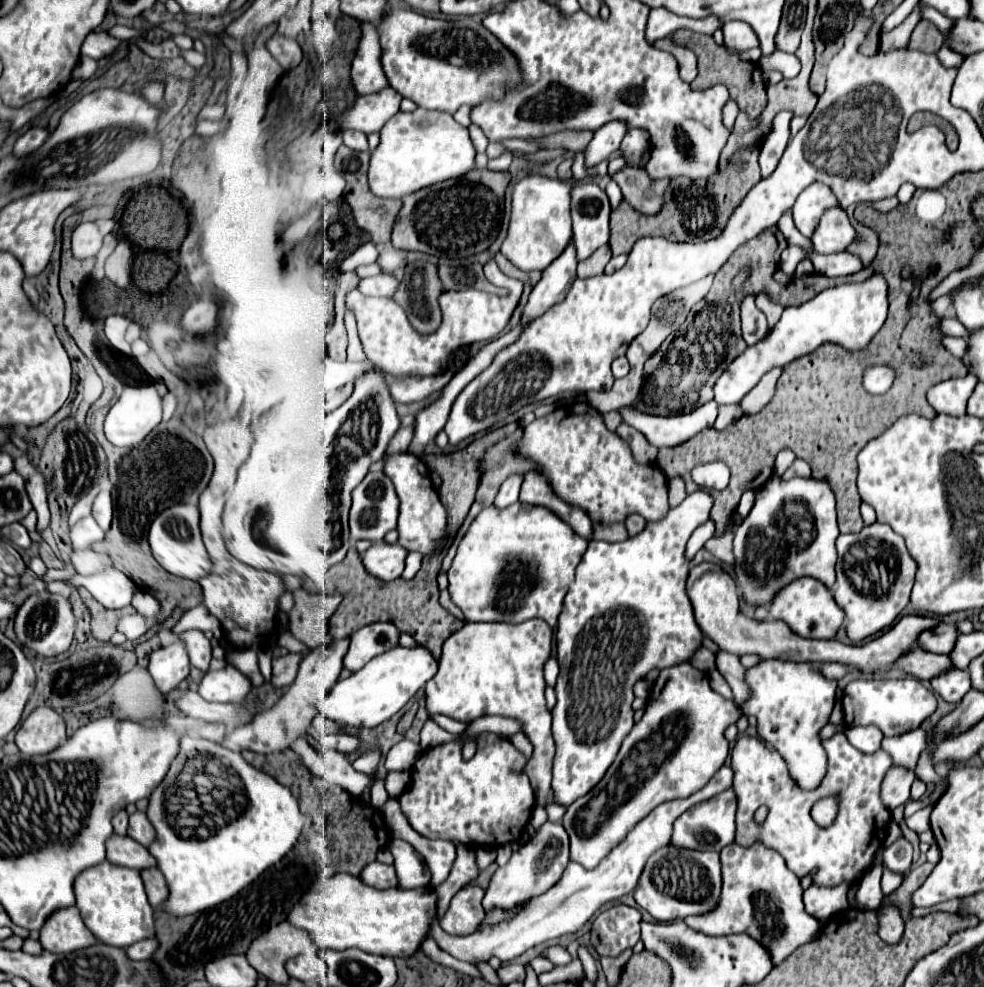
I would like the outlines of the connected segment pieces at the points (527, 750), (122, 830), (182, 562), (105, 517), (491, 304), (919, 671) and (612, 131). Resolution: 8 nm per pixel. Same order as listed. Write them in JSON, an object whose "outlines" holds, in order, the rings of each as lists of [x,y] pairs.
{"outlines":[[[[516,732],[516,734],[512,734],[510,736],[510,742],[526,756],[526,758],[530,758],[532,756],[532,744],[528,742],[528,738],[524,738],[524,734],[522,732]]],[[[120,810],[116,814],[116,818],[112,820],[112,826],[114,826],[114,832],[120,834],[120,836],[126,836],[128,834],[128,814],[124,810]]],[[[176,504],[162,514],[156,516],[156,520],[150,526],[150,548],[156,558],[156,562],[170,574],[188,578],[188,580],[198,580],[202,576],[208,576],[212,572],[212,560],[204,548],[200,528],[198,528],[198,506],[194,504]]],[[[100,492],[94,498],[92,516],[96,518],[96,522],[100,524],[102,530],[110,528],[110,522],[112,522],[112,498],[110,498],[110,492]]],[[[516,282],[516,288],[506,298],[478,292],[474,288],[460,292],[444,292],[440,296],[442,306],[442,324],[434,334],[420,334],[408,322],[404,310],[390,298],[372,298],[364,296],[360,290],[352,290],[346,296],[346,308],[354,314],[358,322],[358,336],[364,348],[364,354],[370,362],[384,368],[394,376],[436,376],[448,368],[450,358],[460,346],[468,346],[476,340],[496,338],[508,324],[512,310],[516,308],[522,294],[522,282]]],[[[920,648],[912,650],[912,654],[908,654],[908,658],[902,658],[898,662],[898,666],[904,668],[908,674],[916,676],[918,680],[932,680],[932,678],[936,678],[936,676],[954,668],[950,656],[924,652]]],[[[614,120],[614,122],[606,122],[604,126],[600,126],[596,132],[594,132],[594,138],[592,142],[588,144],[588,148],[584,150],[586,154],[586,164],[588,166],[594,166],[606,158],[610,158],[618,148],[620,148],[620,142],[622,138],[626,136],[628,132],[628,126],[620,120]]]]}

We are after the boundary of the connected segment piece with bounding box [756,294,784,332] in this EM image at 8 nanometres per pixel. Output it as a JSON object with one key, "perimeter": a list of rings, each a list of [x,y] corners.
{"perimeter":[[[758,294],[758,298],[756,298],[756,306],[758,306],[758,308],[764,312],[766,318],[768,318],[768,326],[770,326],[770,332],[772,332],[772,328],[774,328],[776,322],[780,320],[784,308],[772,304],[770,298],[766,298],[766,294]]]}

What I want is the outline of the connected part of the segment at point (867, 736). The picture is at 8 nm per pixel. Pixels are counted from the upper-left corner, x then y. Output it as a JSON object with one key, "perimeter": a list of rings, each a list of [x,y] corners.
{"perimeter":[[[858,726],[858,728],[846,728],[846,738],[848,742],[858,748],[864,754],[872,754],[881,747],[882,734],[874,726]]]}

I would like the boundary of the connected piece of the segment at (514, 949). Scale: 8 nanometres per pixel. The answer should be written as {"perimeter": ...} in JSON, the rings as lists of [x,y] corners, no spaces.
{"perimeter":[[[722,766],[712,780],[698,790],[696,794],[692,794],[690,798],[684,800],[672,800],[672,802],[664,802],[660,804],[656,810],[652,810],[644,820],[640,820],[630,832],[628,836],[610,850],[610,854],[592,870],[586,870],[584,866],[580,866],[578,862],[568,862],[562,878],[540,898],[534,898],[528,902],[528,906],[524,906],[514,918],[510,920],[502,920],[498,924],[484,924],[480,930],[476,930],[470,936],[450,936],[440,932],[438,922],[432,924],[432,938],[436,940],[436,944],[446,950],[448,954],[452,954],[454,958],[468,962],[468,964],[480,964],[480,962],[488,962],[490,958],[498,958],[500,962],[510,962],[514,958],[518,958],[520,954],[524,954],[528,948],[534,948],[538,944],[544,944],[546,940],[554,940],[560,938],[564,934],[574,934],[578,930],[582,930],[582,926],[594,916],[594,912],[616,898],[626,896],[628,892],[632,892],[636,888],[638,876],[646,864],[646,860],[660,850],[662,846],[670,844],[672,838],[672,824],[674,820],[684,814],[688,808],[692,808],[698,802],[704,802],[708,798],[712,798],[714,794],[720,794],[724,790],[728,790],[732,786],[732,778],[734,772],[730,766]]]}

